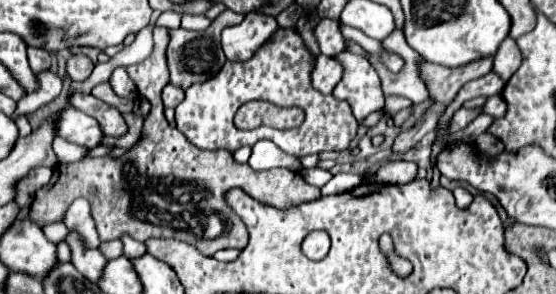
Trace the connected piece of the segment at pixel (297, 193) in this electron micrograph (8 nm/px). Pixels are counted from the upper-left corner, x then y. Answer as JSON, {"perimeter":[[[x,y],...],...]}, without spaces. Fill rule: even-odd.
{"perimeter":[[[157,27],[153,33],[153,53],[143,63],[127,67],[127,75],[135,83],[139,95],[151,103],[151,111],[143,121],[139,143],[117,159],[99,157],[83,159],[71,165],[59,165],[51,181],[35,193],[35,201],[31,205],[31,219],[35,219],[41,227],[53,221],[63,221],[63,213],[67,211],[67,207],[77,197],[85,197],[87,201],[91,201],[91,211],[101,241],[119,239],[123,233],[129,233],[137,241],[147,241],[151,237],[179,239],[195,245],[203,255],[211,257],[219,249],[243,249],[249,241],[245,223],[225,203],[225,193],[229,189],[243,189],[255,200],[277,209],[291,209],[295,205],[321,197],[321,191],[305,183],[299,173],[293,173],[289,169],[255,173],[248,163],[237,163],[227,149],[199,149],[191,145],[181,131],[173,129],[163,115],[161,103],[161,91],[169,83],[165,49],[167,29]],[[241,173],[247,173],[247,177],[251,179],[241,179]],[[197,193],[211,195],[203,197],[203,203],[197,203]],[[193,213],[197,213],[199,217],[195,223]],[[215,217],[221,223],[221,231],[217,237],[209,237],[209,221],[213,221]]]}

